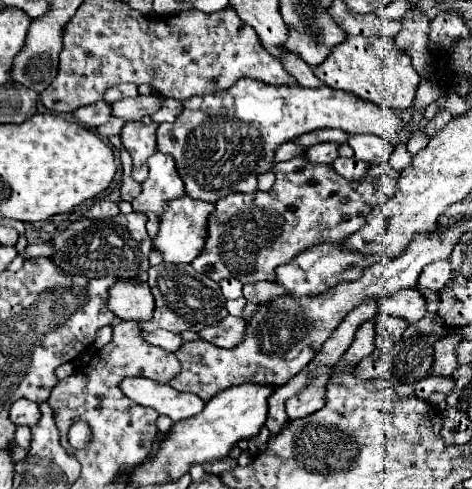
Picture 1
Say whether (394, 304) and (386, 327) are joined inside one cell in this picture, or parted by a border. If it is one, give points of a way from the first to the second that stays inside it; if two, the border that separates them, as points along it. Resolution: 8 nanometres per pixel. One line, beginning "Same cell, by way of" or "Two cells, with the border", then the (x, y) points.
Two cells, with the border (378, 312), (382, 313), (382, 316), (391, 316), (396, 317), (400, 320), (405, 320), (406, 324), (408, 325)

